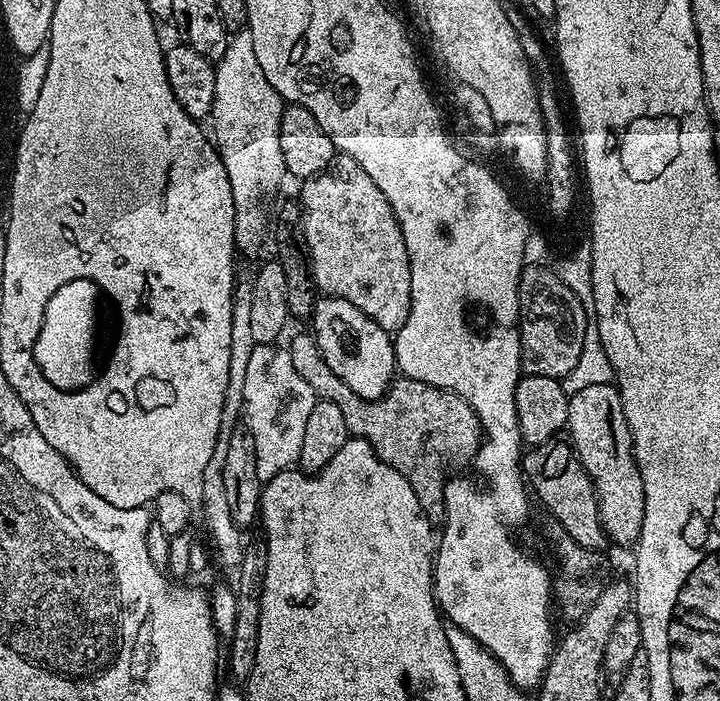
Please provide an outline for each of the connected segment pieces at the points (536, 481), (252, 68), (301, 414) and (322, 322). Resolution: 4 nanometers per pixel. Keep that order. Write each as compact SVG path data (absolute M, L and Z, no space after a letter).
M560 438L548 440L545 444L529 447L522 456L522 467L529 489L548 507L550 515L556 519L555 523L578 546L593 550L603 549L606 537L602 530L602 522L598 518L598 502L592 489L590 478L577 458L571 443Z
M245 30L229 35L226 54L215 61L216 81L214 82L214 106L210 117L211 135L216 148L220 151L222 162L226 166L226 174L230 178L230 190L234 194L234 230L236 246L241 253L252 256L260 248L264 240L264 231L270 228L270 212L264 205L264 199L286 180L284 159L282 158L282 142L280 141L280 123L286 107L286 101L280 97L278 90L266 82L266 74L262 66L258 66L258 57L254 54L254 38Z
M283 366L284 368L264 368L260 372L260 376L264 380L260 380L251 389L250 396L244 401L243 419L248 419L246 423L246 431L254 434L254 446L258 446L258 478L262 482L267 482L270 478L274 478L278 474L289 471L299 461L300 451L302 450L302 437L306 430L306 418L310 418L310 410L314 410L318 399L316 392L306 383L306 381L298 375L298 370L294 370L291 366Z
M327 294L317 299L310 323L310 331L316 338L322 358L326 358L326 366L330 366L330 370L334 370L354 394L367 400L381 400L398 372L396 345L388 331L362 314L358 306L350 306L350 302Z

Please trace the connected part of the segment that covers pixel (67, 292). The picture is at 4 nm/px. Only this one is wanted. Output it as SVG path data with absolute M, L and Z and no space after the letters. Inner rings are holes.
M75 280L66 282L66 286L56 291L46 306L42 330L32 351L44 379L59 388L85 388L94 379L92 351L96 348L96 312L92 308L84 308L84 295L88 288L89 281Z

